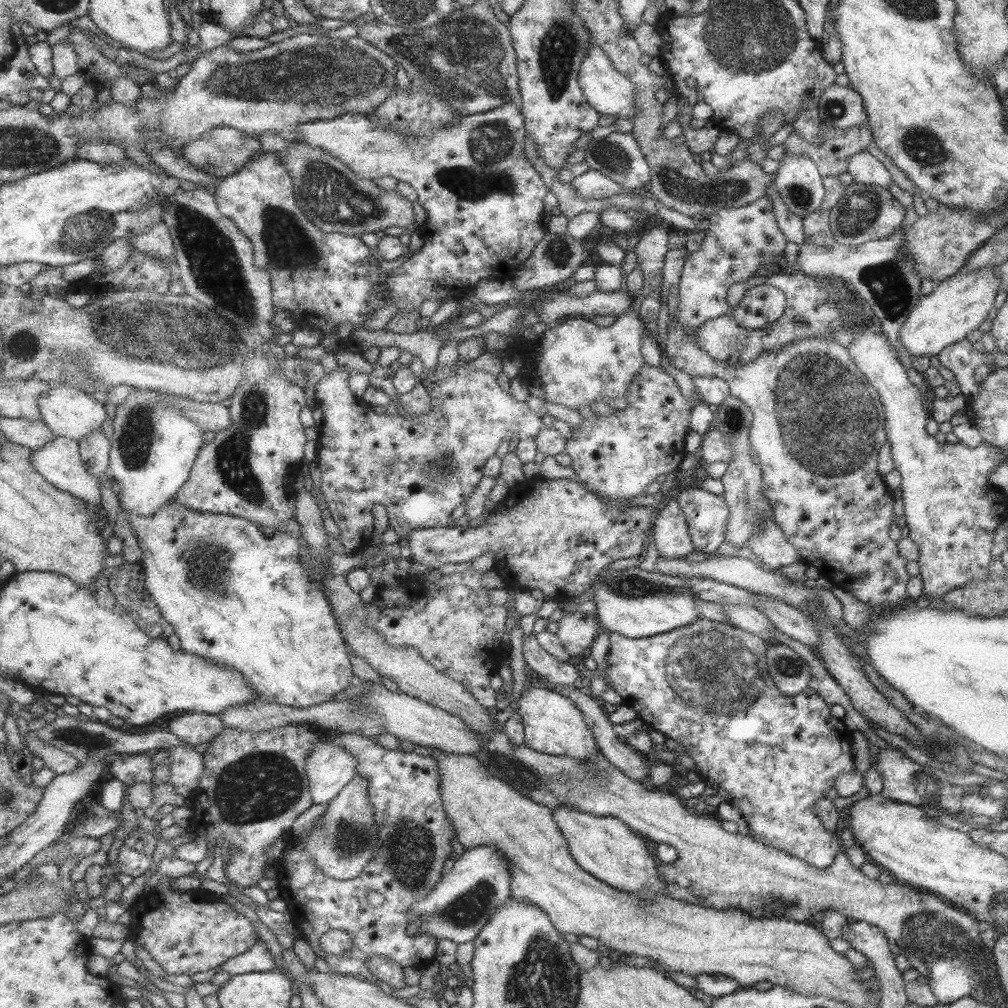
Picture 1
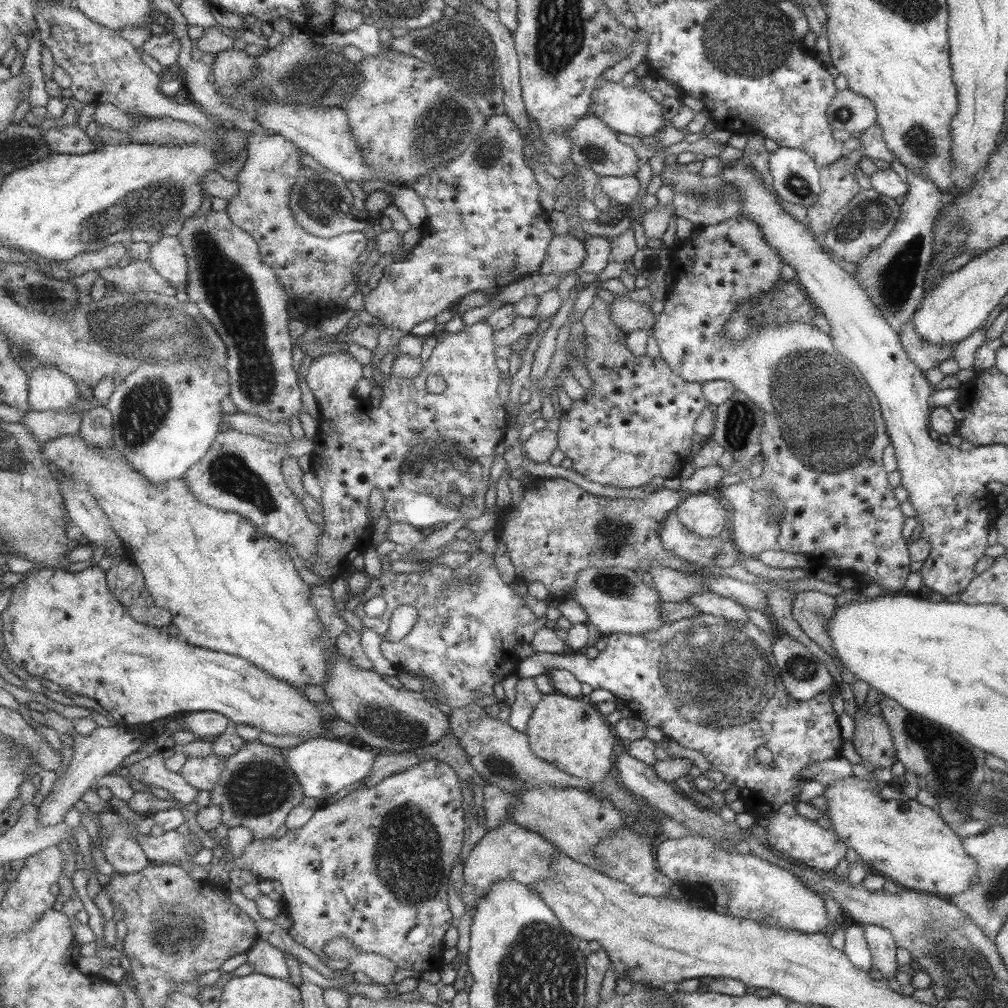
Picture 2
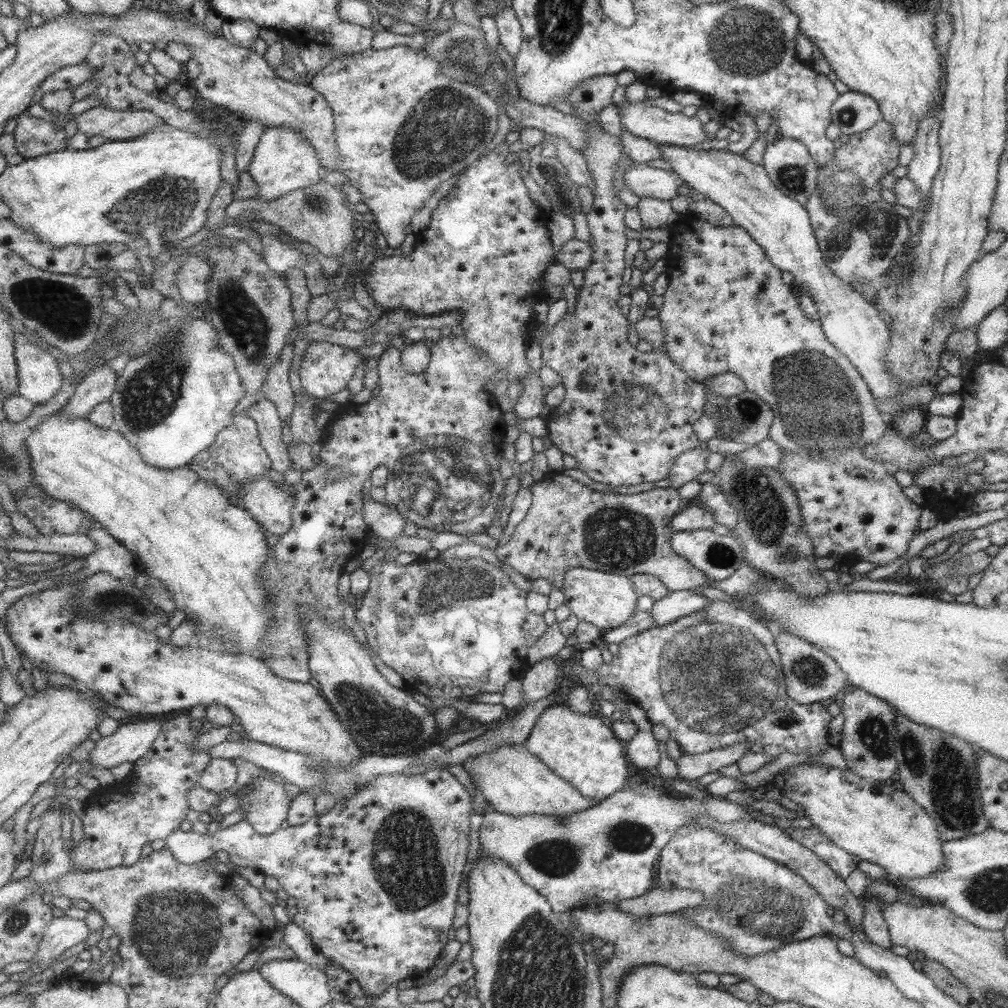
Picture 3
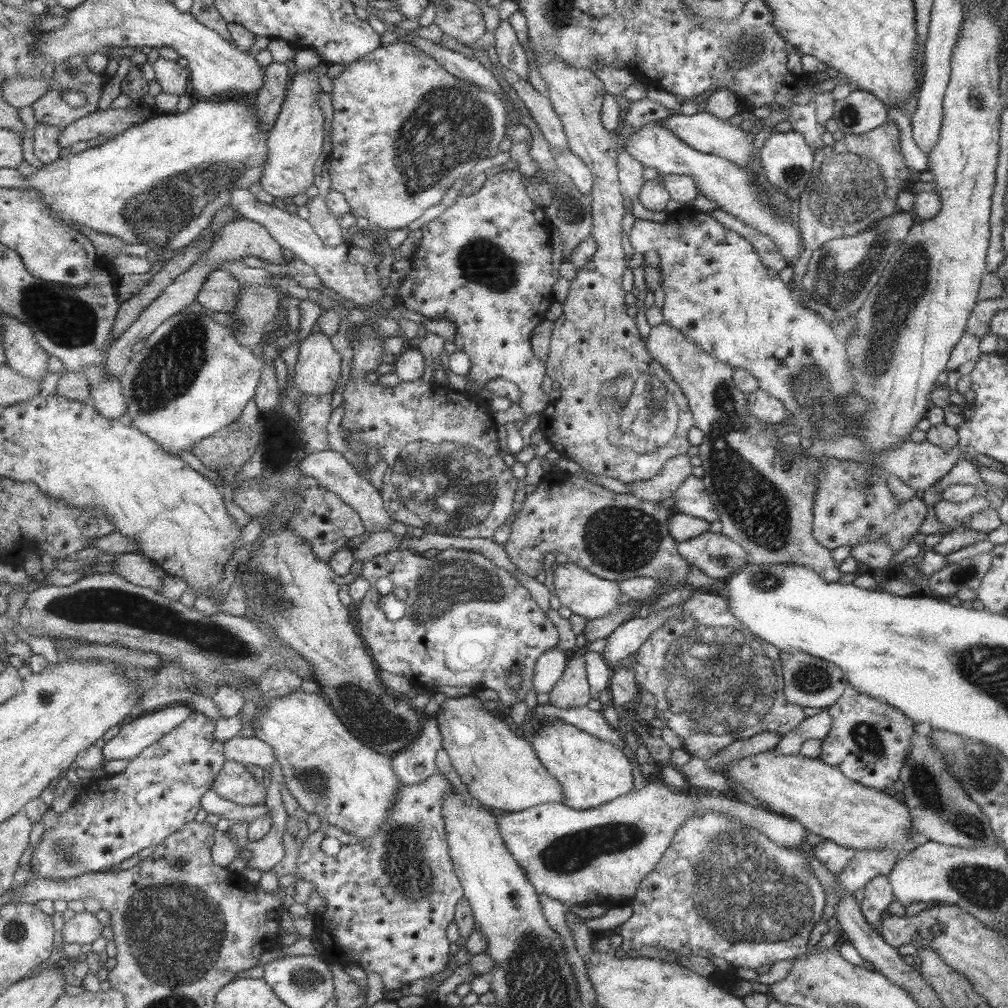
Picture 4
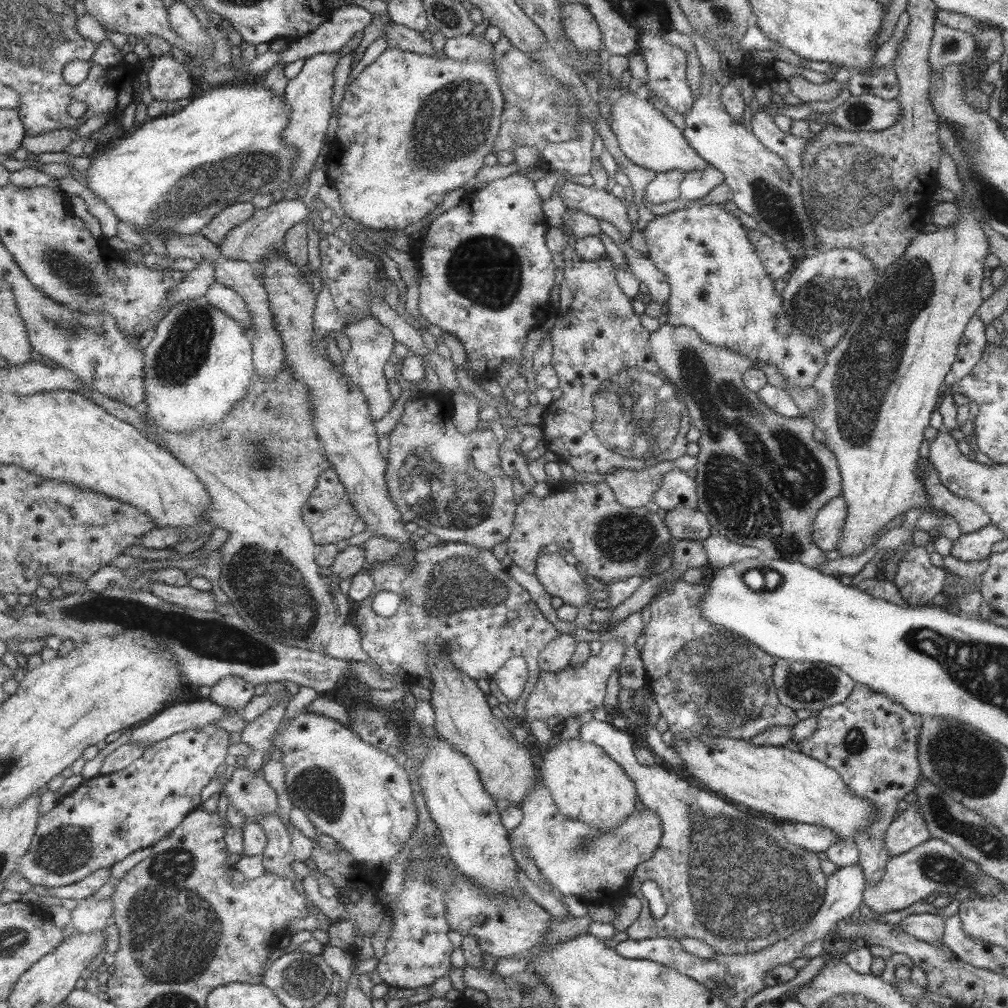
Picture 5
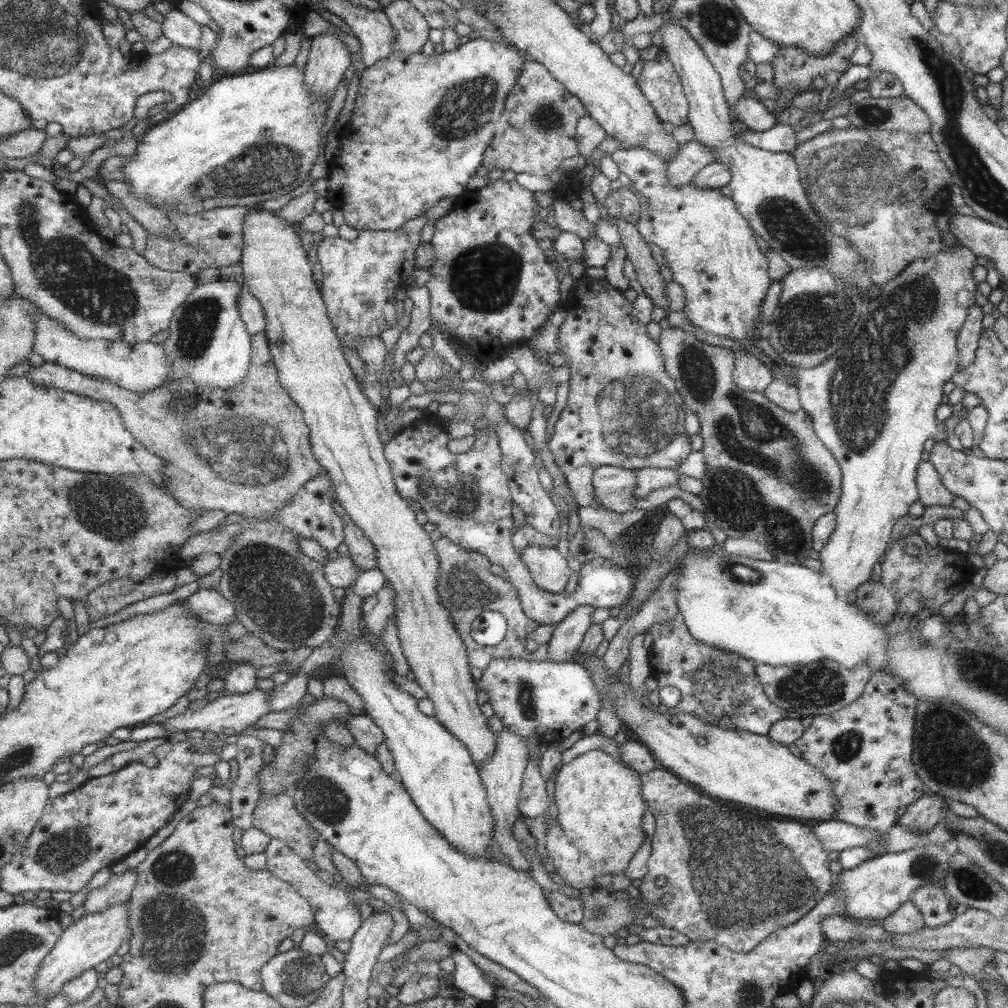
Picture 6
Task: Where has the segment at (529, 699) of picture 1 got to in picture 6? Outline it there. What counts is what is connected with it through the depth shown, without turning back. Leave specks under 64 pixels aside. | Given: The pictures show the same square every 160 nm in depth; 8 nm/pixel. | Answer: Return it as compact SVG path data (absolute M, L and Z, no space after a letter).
M599 749L589 750L571 762L561 763L558 766L554 774L554 800L558 812L557 823L571 843L577 845L586 854L592 869L613 876L623 874L627 862L643 842L641 816L647 808L647 803L642 797L642 784L638 773L606 752Z

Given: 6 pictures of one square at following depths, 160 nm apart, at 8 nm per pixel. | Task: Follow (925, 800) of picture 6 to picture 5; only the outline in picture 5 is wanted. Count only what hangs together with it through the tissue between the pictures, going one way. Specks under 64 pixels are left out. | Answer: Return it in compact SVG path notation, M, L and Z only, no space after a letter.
M911 803L904 811L900 811L887 827L882 848L887 849L889 856L897 856L931 837L918 806Z

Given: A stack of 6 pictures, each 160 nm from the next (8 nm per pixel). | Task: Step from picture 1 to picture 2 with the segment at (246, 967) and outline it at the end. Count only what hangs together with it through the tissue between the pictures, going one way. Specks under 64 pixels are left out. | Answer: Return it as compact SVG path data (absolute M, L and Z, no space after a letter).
M265 940L257 943L247 952L247 963L253 966L255 973L291 982L291 968L287 964L286 954Z

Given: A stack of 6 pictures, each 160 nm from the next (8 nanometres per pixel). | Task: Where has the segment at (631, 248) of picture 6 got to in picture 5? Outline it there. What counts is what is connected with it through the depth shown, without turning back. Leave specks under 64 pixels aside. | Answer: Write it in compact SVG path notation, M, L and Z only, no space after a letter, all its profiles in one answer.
M565 181L558 191L562 203L569 209L580 210L593 218L610 222L621 236L626 239L631 234L633 226L629 219L624 202L605 192L605 189L585 187L570 181Z

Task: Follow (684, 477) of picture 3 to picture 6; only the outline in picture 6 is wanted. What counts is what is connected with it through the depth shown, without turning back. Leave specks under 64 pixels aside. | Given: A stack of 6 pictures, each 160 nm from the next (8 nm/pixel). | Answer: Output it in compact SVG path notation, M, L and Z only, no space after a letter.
M603 466L593 474L594 500L607 511L617 514L635 509L635 472L627 469Z

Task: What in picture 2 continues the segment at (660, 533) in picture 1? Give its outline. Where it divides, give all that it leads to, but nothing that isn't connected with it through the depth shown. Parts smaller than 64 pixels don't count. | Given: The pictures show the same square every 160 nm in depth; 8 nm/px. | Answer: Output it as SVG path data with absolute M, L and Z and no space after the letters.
M675 511L662 523L661 541L668 551L687 563L695 562L702 567L717 566L723 569L737 564L739 550L731 539L694 535L678 521Z

